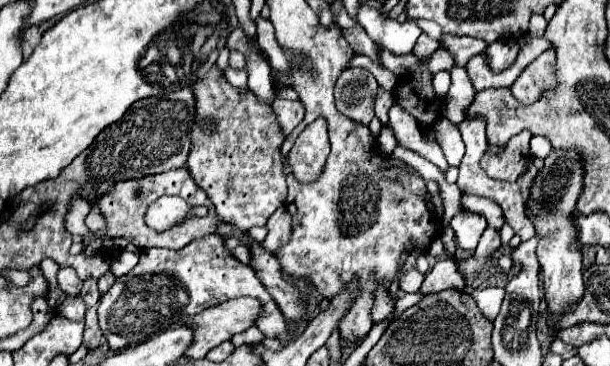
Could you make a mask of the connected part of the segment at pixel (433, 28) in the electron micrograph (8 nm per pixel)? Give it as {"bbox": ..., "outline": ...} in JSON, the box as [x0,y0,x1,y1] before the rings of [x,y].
{"bbox":[417,19,442,45],"outline":[[[417,19],[417,25],[420,26],[423,32],[428,36],[436,39],[442,45],[442,32],[440,26],[434,21]]]}

